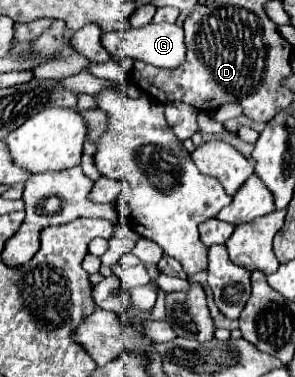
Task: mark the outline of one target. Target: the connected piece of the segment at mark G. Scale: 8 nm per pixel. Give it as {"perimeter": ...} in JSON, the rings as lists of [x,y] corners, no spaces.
{"perimeter":[[[148,24],[142,28],[128,28],[128,30],[112,30],[102,34],[102,46],[114,56],[114,58],[130,58],[130,60],[142,60],[152,66],[162,68],[176,68],[182,66],[186,60],[186,44],[184,44],[184,30],[178,24]]]}

